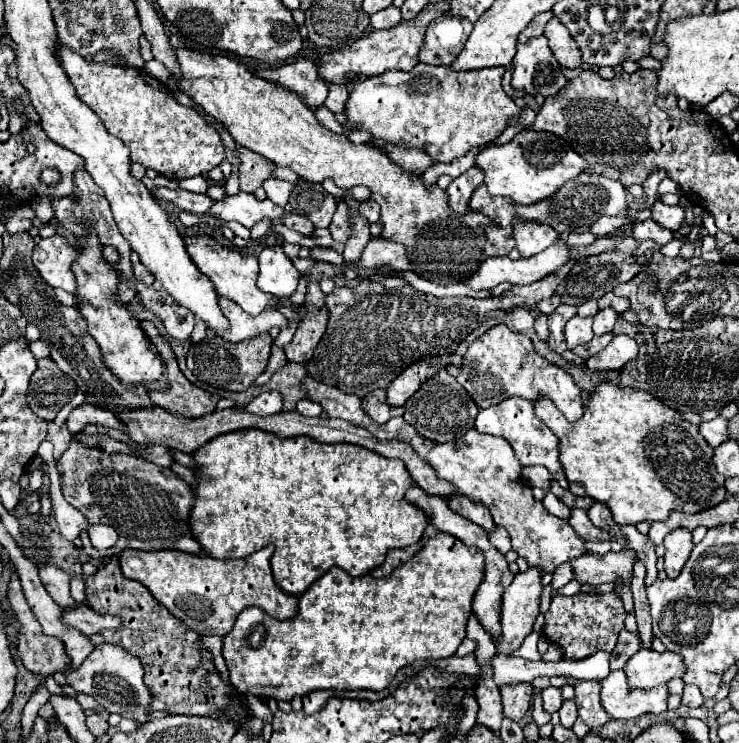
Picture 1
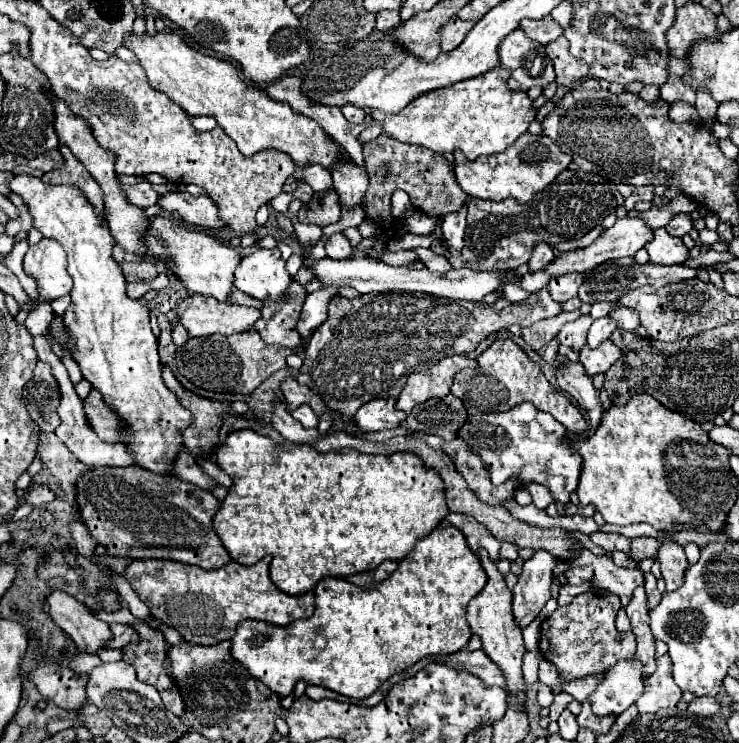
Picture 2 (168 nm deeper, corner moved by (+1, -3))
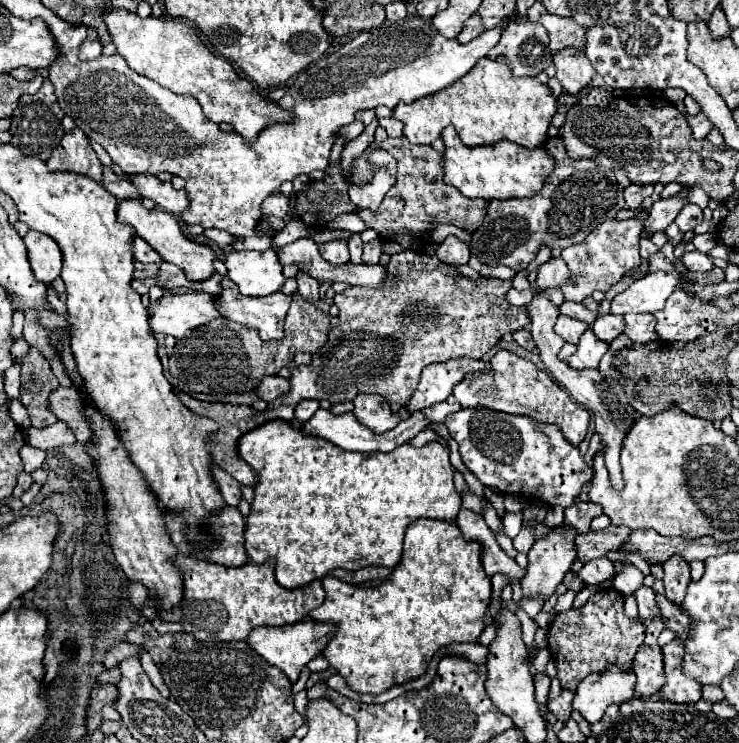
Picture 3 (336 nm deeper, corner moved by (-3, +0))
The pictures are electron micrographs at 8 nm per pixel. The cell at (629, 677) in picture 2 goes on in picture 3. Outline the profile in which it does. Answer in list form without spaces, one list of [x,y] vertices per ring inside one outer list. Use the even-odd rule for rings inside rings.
[[[608,667],[600,673],[588,675],[572,703],[588,723],[600,721],[608,705],[622,705],[634,697],[636,675],[632,671],[624,671],[620,667]]]

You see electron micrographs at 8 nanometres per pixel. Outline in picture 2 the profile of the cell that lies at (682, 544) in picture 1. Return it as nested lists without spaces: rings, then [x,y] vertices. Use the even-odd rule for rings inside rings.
[[[676,542],[662,544],[658,550],[658,562],[660,562],[662,578],[666,582],[666,592],[678,590],[684,584],[684,572],[688,568],[684,548]]]

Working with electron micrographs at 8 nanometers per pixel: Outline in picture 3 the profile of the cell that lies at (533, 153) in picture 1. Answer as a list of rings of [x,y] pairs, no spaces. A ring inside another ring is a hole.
[[[446,127],[442,131],[442,139],[446,143],[444,153],[444,181],[458,187],[466,197],[482,197],[490,199],[508,199],[508,197],[532,197],[544,185],[544,179],[552,173],[556,161],[546,151],[546,147],[526,149],[516,143],[494,143],[480,147],[466,147],[456,135],[454,127]]]

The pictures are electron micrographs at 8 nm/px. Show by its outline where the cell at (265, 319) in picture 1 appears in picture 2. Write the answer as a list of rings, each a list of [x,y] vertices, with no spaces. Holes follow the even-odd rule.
[[[192,294],[178,302],[176,316],[190,336],[230,336],[236,332],[246,332],[260,318],[260,310],[232,306],[226,302],[216,302],[216,298]]]

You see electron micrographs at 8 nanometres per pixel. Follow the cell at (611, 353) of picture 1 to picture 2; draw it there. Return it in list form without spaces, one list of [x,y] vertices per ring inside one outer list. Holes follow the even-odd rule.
[[[610,340],[604,342],[604,344],[600,344],[596,350],[592,350],[588,346],[584,346],[580,350],[580,362],[586,368],[588,376],[604,374],[620,358],[622,358],[622,352],[616,346],[612,346]]]

